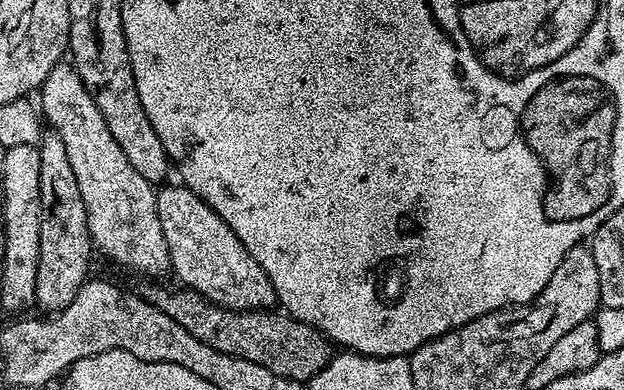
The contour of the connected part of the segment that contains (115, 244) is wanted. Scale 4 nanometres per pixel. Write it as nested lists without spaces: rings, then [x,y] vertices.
[[[61,64],[55,66],[46,76],[38,91],[38,110],[43,121],[62,140],[70,168],[74,168],[74,180],[78,180],[78,192],[82,192],[82,204],[86,204],[88,231],[92,245],[112,262],[145,274],[148,280],[160,280],[171,271],[172,261],[162,236],[162,224],[156,211],[156,190],[153,183],[147,182],[126,160],[126,152],[110,136],[106,120],[98,108],[94,95],[82,84],[75,66]]]

